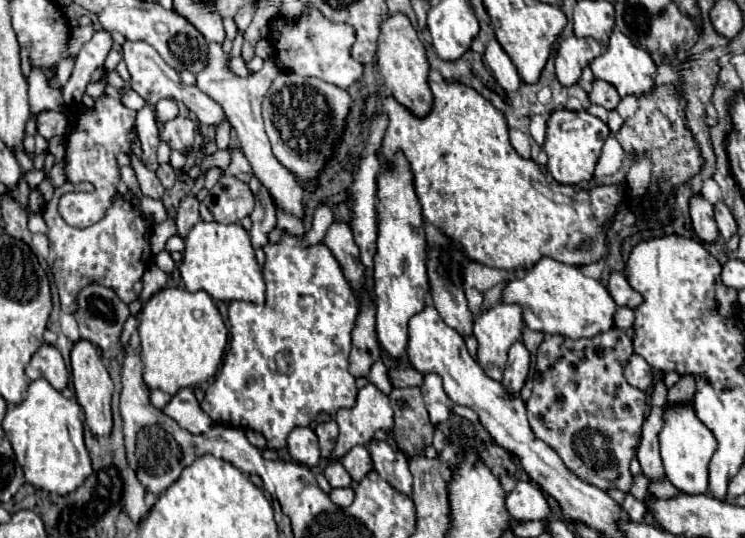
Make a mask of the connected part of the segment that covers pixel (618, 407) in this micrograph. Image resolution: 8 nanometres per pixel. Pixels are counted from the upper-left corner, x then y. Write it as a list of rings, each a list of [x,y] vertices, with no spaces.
[[[613,328],[591,340],[569,340],[557,334],[549,336],[541,342],[535,358],[533,396],[527,400],[529,426],[539,440],[557,452],[569,472],[601,490],[617,488],[629,492],[633,486],[629,462],[635,458],[641,442],[641,424],[645,422],[647,394],[633,388],[623,376],[623,366],[631,354],[631,338],[619,328]]]

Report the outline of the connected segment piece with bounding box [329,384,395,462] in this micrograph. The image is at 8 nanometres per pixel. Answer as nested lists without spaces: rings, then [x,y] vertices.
[[[367,384],[365,388],[361,388],[359,396],[357,396],[357,404],[353,408],[339,410],[337,416],[335,416],[335,422],[339,424],[339,438],[337,438],[337,444],[331,452],[331,456],[329,456],[331,462],[339,462],[353,446],[367,446],[377,430],[391,432],[393,426],[395,426],[393,410],[389,406],[389,398],[375,384]]]

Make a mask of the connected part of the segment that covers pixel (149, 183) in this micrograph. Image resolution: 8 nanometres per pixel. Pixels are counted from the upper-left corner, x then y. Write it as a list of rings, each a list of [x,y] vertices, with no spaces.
[[[129,152],[129,160],[131,160],[131,166],[133,166],[135,174],[137,174],[139,184],[141,184],[141,192],[145,196],[151,196],[151,198],[161,198],[163,192],[165,192],[165,188],[161,186],[157,174],[153,170],[145,168],[145,164],[141,162],[141,158],[135,156],[135,154],[131,154],[131,152]]]

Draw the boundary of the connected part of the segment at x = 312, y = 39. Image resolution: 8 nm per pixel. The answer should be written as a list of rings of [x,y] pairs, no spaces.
[[[307,6],[299,20],[285,20],[277,16],[269,22],[269,28],[273,56],[283,58],[285,72],[293,72],[299,76],[315,76],[341,90],[347,90],[357,78],[363,76],[363,64],[351,58],[351,46],[355,42],[355,32],[351,24],[337,24],[325,20],[325,16],[317,12],[317,8]]]

